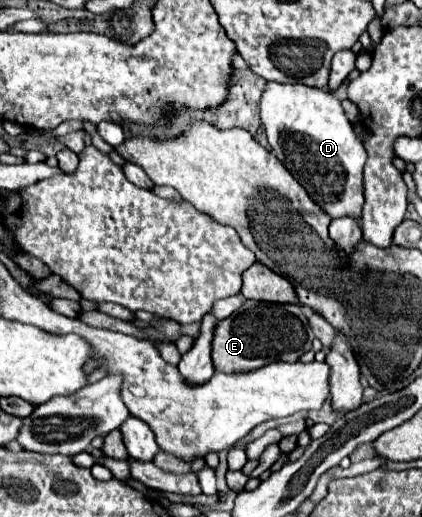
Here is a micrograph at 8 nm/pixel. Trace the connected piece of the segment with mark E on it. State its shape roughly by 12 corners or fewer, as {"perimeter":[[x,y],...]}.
{"perimeter":[[243,301],[213,331],[213,367],[295,363],[313,335],[299,305]]}

